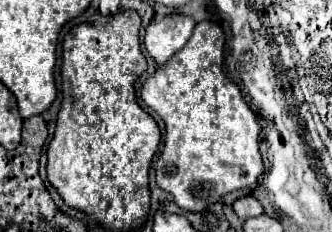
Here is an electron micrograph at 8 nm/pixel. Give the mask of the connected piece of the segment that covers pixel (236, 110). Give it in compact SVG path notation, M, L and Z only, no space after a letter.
M198 22L186 46L146 80L142 100L164 120L166 140L156 182L174 196L176 206L202 212L222 196L250 188L262 174L258 152L260 124L238 86L222 72L224 32L216 22Z

